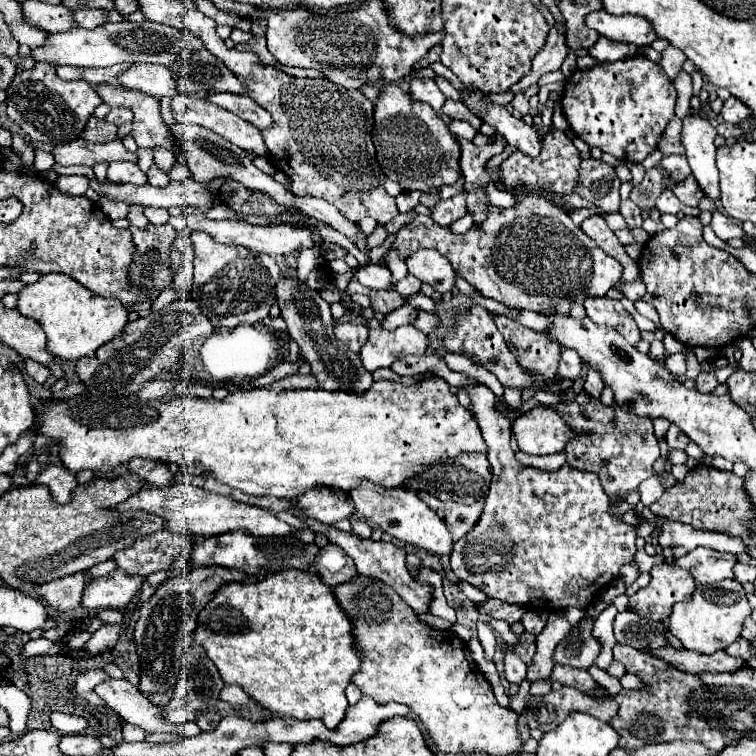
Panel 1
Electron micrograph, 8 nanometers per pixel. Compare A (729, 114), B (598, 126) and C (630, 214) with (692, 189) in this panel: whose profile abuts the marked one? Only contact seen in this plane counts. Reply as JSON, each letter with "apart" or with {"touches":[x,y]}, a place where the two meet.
{"A":"apart","B":"apart","C":"apart"}

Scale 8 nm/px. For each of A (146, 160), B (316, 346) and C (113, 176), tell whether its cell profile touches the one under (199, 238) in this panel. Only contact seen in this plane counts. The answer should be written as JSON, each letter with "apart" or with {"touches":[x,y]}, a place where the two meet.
{"A":"apart","B":{"touches":[274,292]},"C":"apart"}

